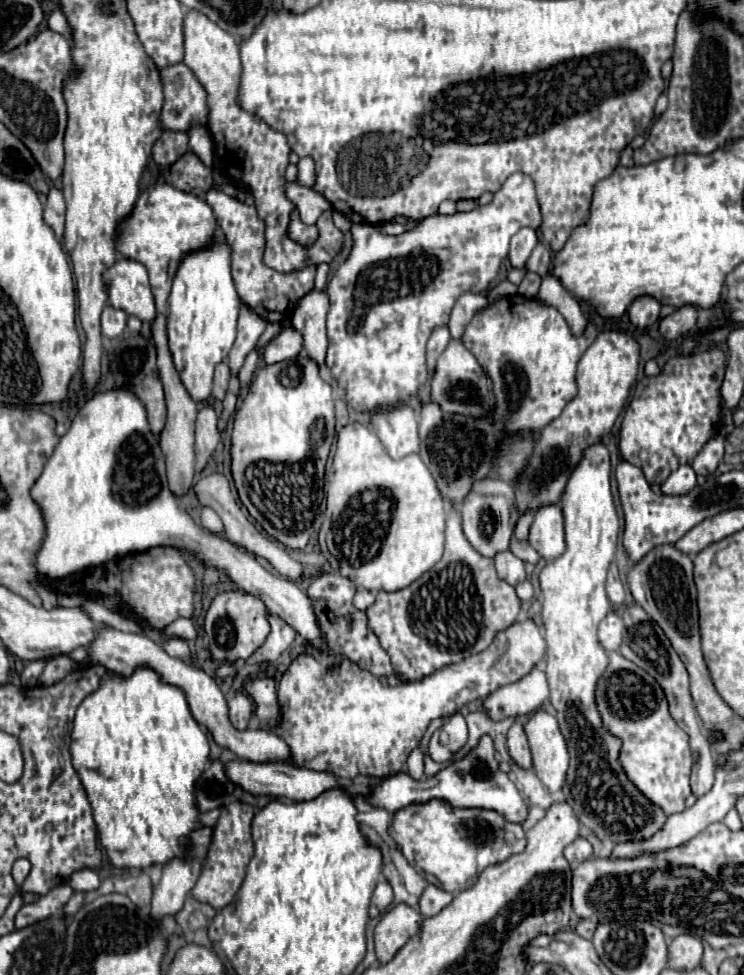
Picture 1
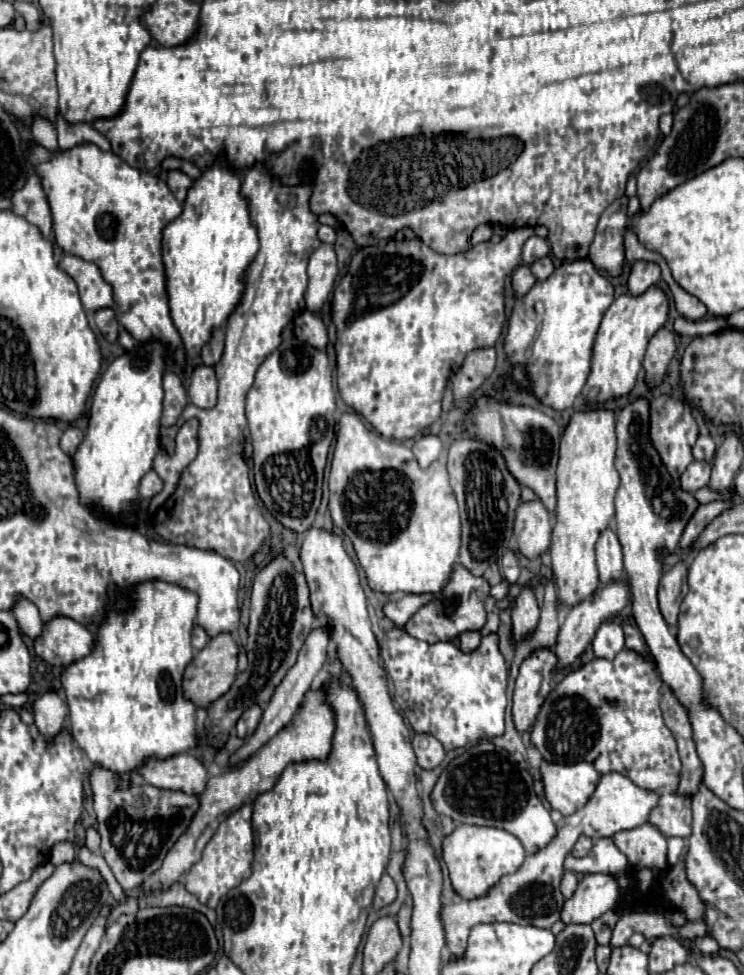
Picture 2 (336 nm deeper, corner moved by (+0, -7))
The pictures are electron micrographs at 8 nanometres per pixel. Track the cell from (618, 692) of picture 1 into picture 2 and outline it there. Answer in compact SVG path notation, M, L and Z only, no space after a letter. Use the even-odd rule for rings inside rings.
M622 649L612 661L592 659L580 669L568 673L556 685L556 691L554 689L550 691L532 727L532 743L538 747L542 759L546 761L552 761L552 763L588 761L596 767L600 775L616 771L628 777L634 785L656 793L658 805L650 811L648 823L654 825L666 837L688 837L690 823L692 823L690 797L684 797L678 793L682 763L678 757L676 741L662 719L658 689L660 689L660 677L656 673L654 663L644 661L640 655L636 655L630 649ZM586 703L596 713L586 713Z

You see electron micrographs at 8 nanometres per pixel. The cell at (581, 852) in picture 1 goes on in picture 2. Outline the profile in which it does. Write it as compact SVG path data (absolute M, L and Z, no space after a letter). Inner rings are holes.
M582 835L582 837L576 841L576 845L574 845L574 849L572 849L572 855L574 855L574 857L584 857L584 855L590 853L590 849L592 849L592 839Z

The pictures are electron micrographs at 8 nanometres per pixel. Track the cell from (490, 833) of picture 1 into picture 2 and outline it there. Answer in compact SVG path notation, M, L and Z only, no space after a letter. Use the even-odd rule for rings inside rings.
M458 825L442 841L442 859L448 867L454 891L462 899L482 897L502 875L514 873L524 863L522 843L508 831L480 825Z

